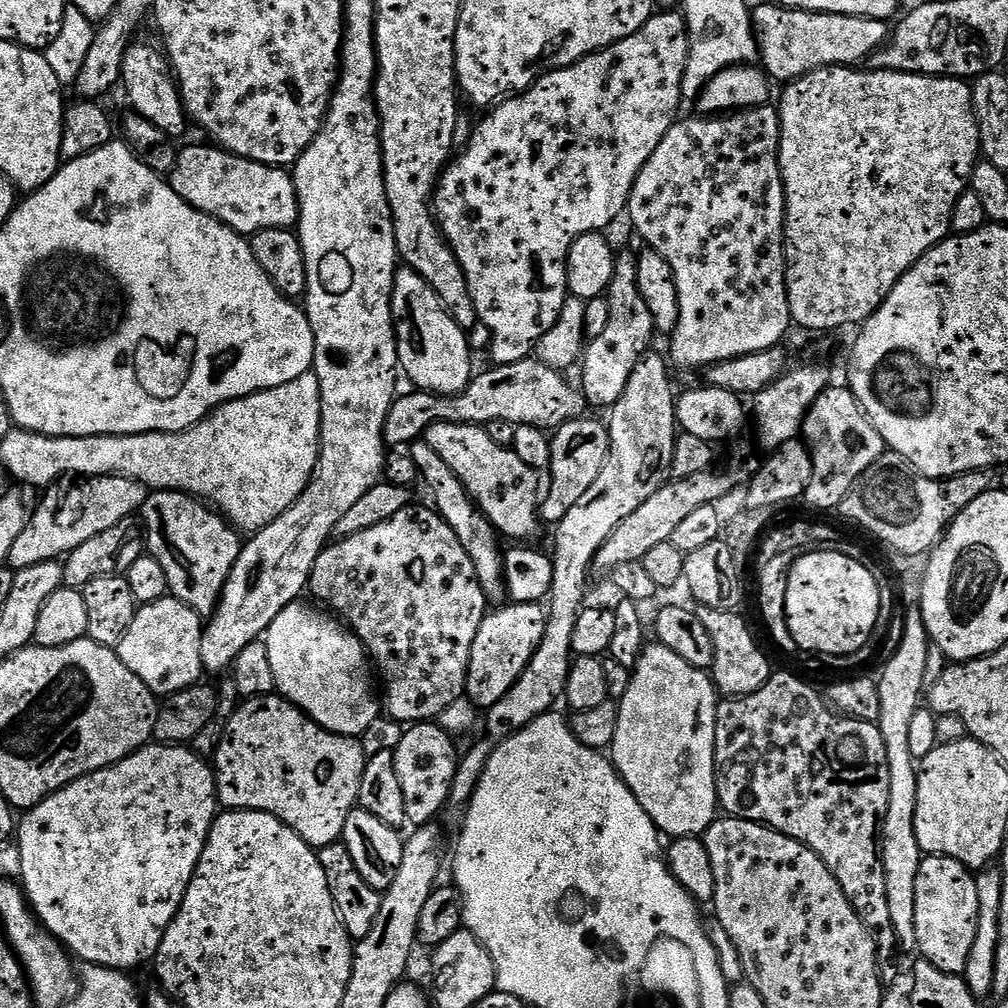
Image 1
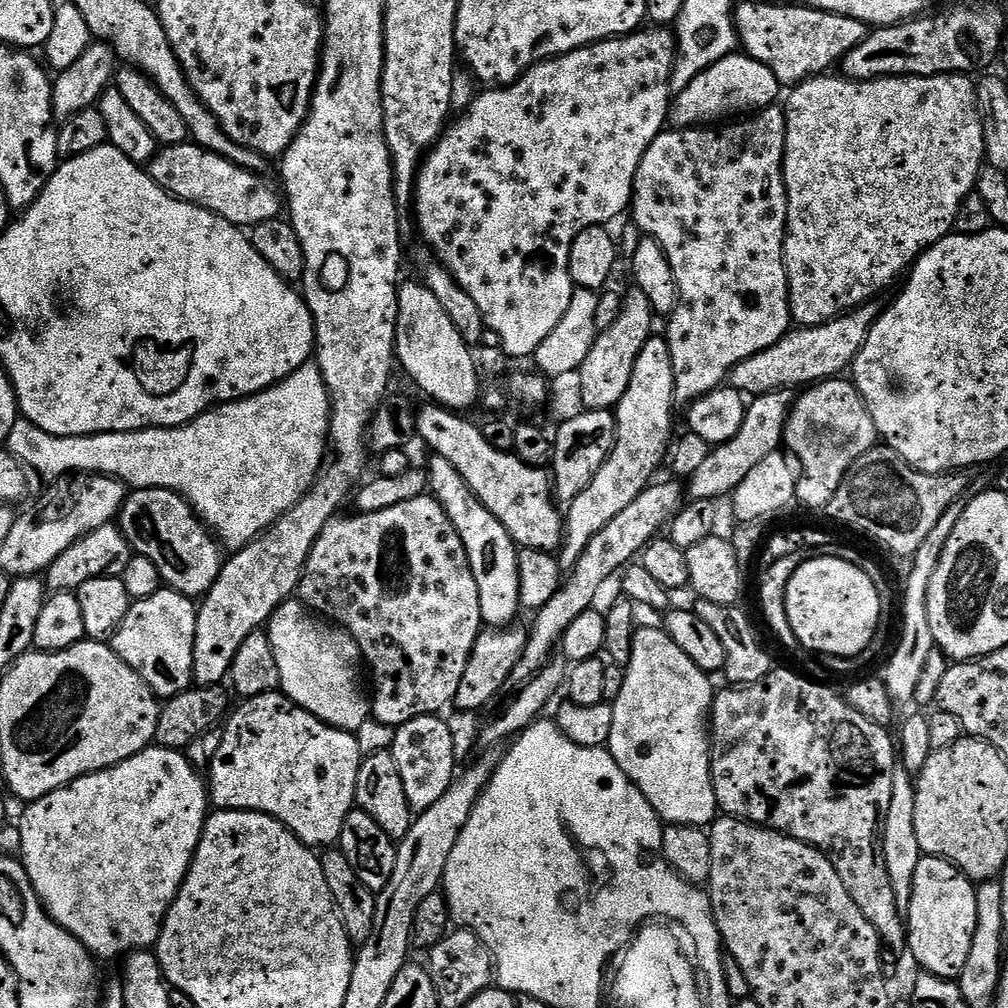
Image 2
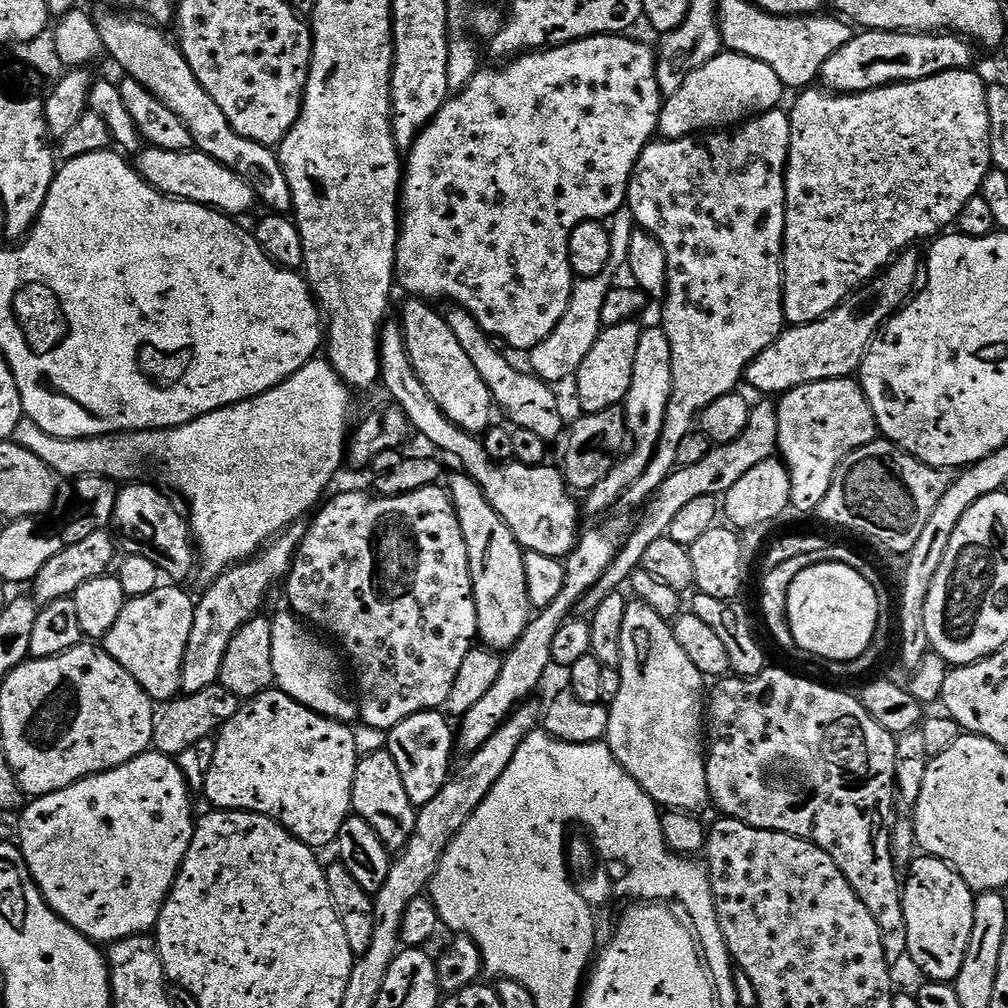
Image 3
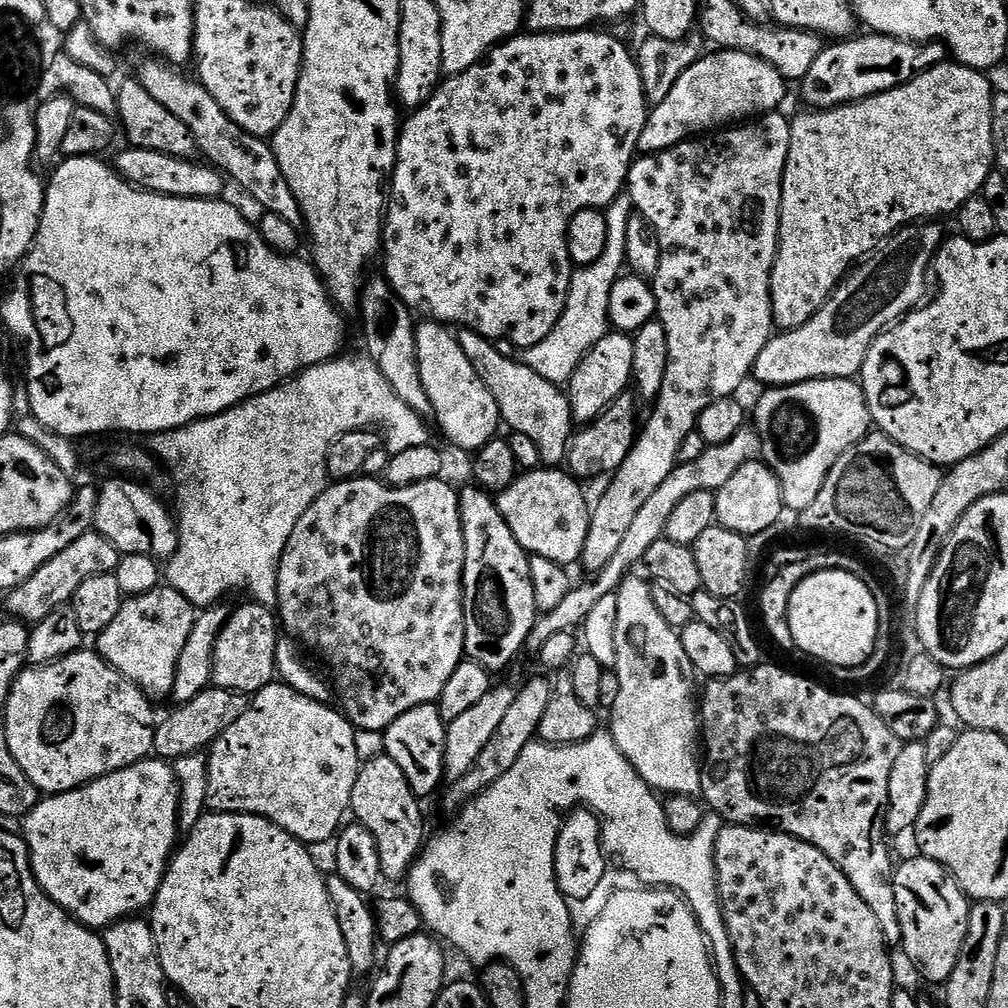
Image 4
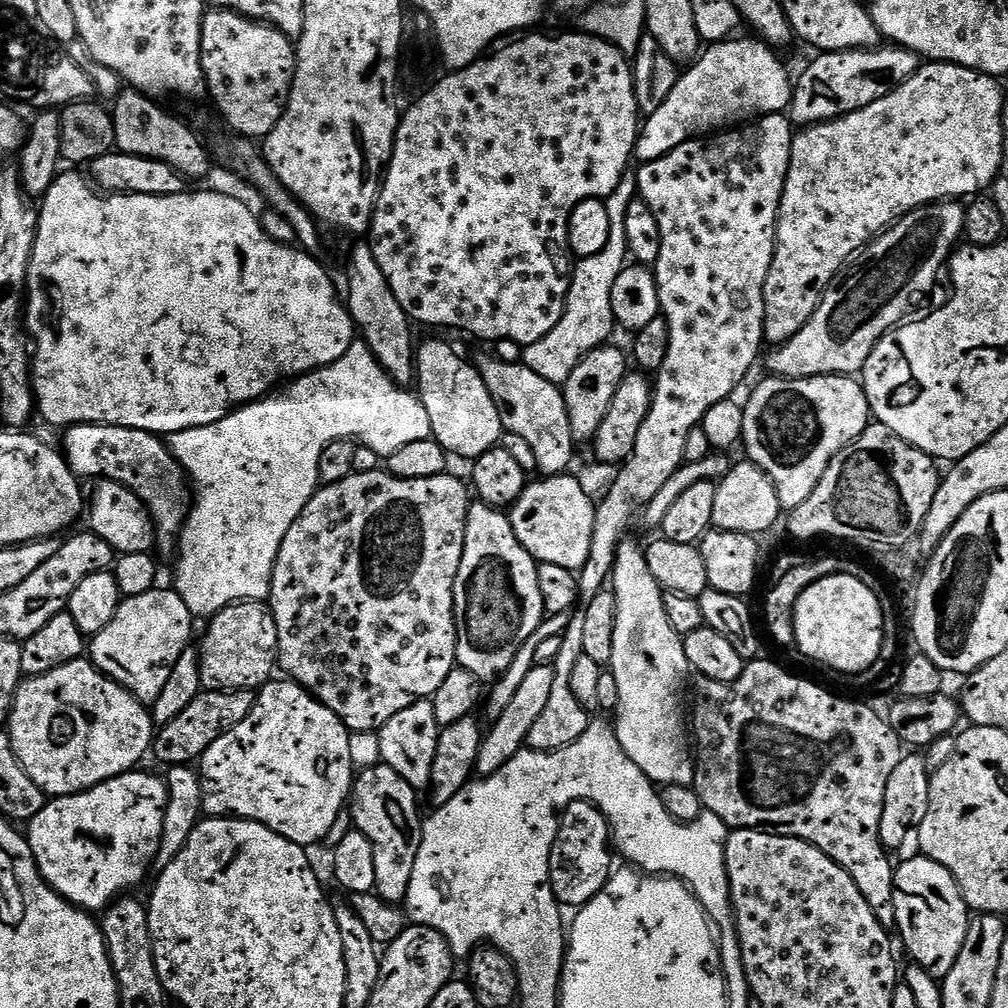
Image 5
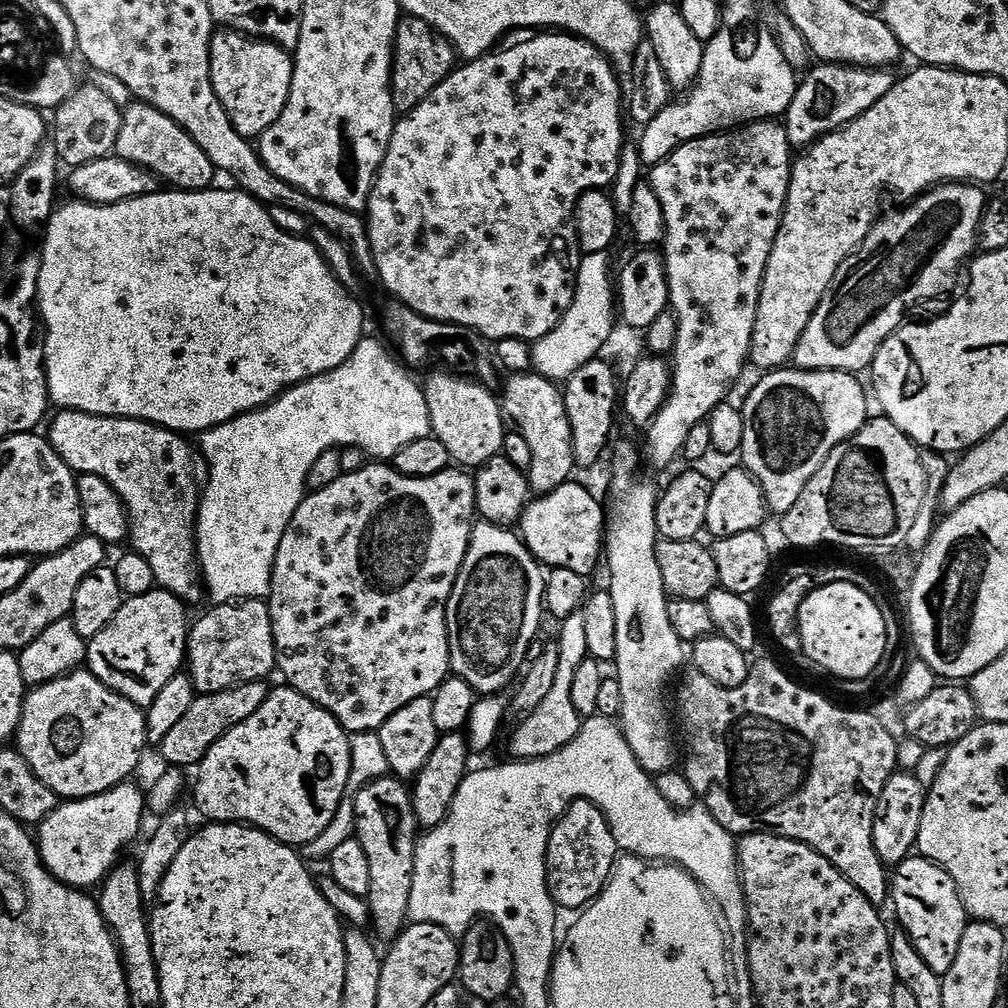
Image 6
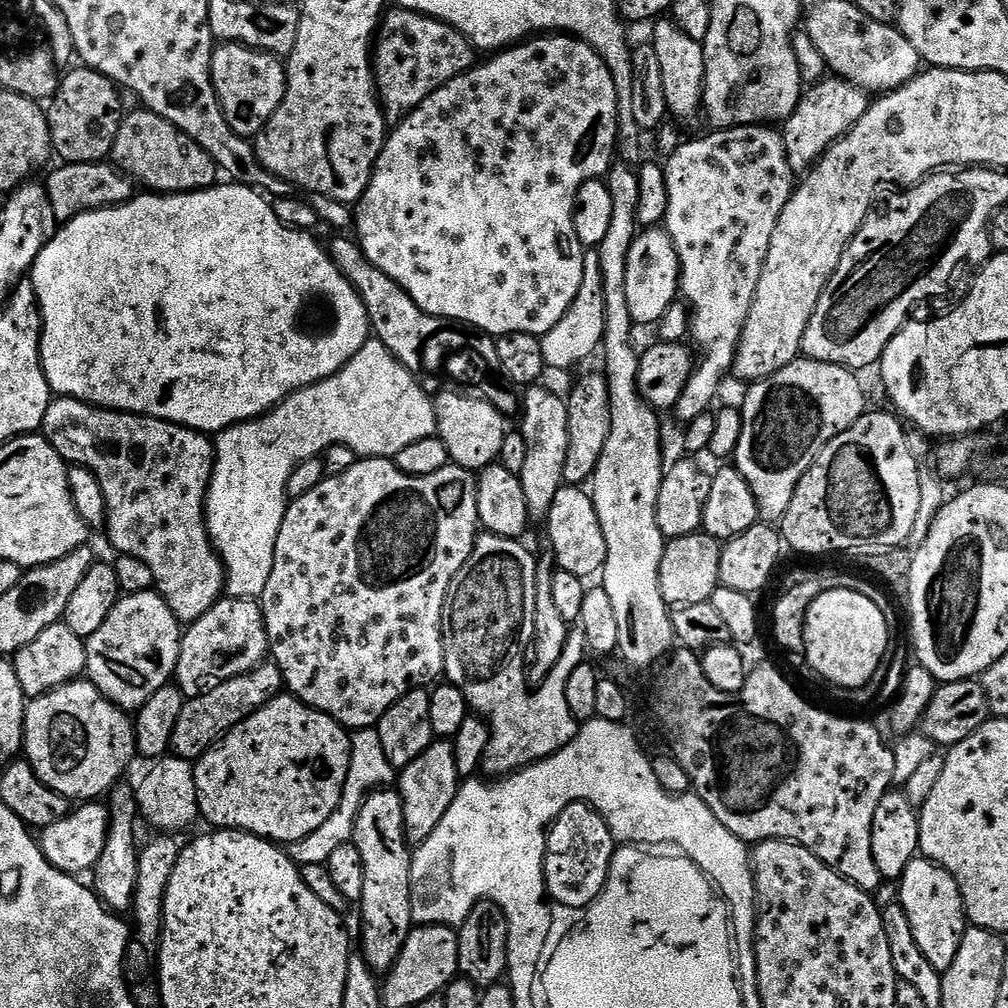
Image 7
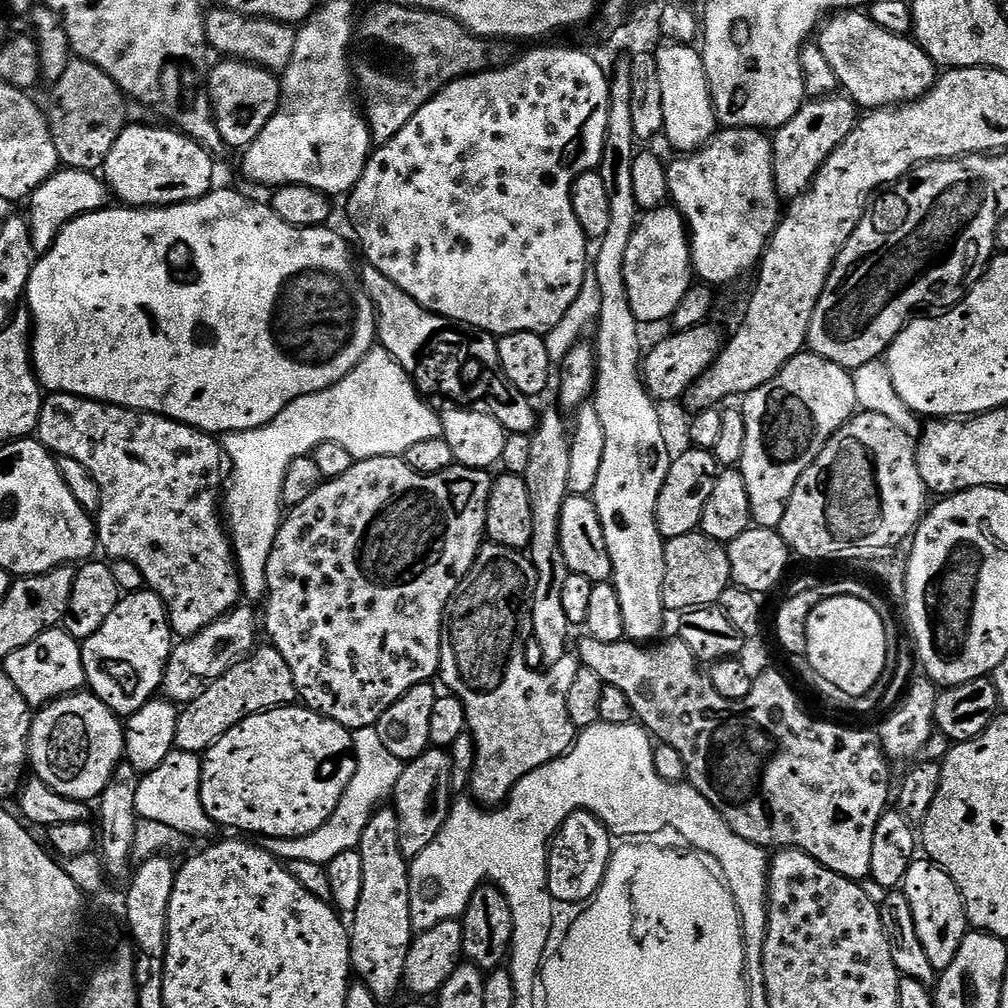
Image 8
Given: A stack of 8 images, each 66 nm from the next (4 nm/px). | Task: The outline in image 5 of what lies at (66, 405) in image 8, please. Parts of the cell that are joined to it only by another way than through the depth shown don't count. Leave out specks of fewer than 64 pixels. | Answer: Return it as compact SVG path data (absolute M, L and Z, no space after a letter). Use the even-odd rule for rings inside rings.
M74 424L62 436L63 455L81 477L113 480L126 486L148 508L152 516L154 540L162 551L177 547L178 537L188 522L194 503L190 481L184 468L176 461L172 449L159 435L146 430L105 424Z

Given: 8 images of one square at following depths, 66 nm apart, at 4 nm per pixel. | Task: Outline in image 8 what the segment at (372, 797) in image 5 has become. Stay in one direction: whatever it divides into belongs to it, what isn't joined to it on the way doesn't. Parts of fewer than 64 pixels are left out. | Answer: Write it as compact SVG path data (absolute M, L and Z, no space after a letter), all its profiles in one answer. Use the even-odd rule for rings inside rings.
M380 806L372 813L358 841L362 858L362 898L350 916L352 972L374 998L387 1002L402 992L404 967L414 939L410 918L410 860L398 846L396 809Z

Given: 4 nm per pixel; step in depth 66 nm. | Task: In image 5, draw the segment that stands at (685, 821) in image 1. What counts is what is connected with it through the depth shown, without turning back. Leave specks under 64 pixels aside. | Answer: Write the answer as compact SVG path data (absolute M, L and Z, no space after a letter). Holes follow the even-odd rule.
M631 542L621 544L618 554L616 555L616 565L612 567L610 590L616 595L614 654L612 655L610 670L614 674L614 682L618 682L618 706L614 713L614 727L616 729L618 742L622 746L622 750L626 750L630 762L634 762L634 766L638 766L638 770L642 770L642 774L646 774L646 778L651 780L653 784L657 786L666 784L673 784L674 786L695 785L698 764L694 759L693 745L690 743L690 728L686 723L686 712L684 716L684 672L687 673L689 671L686 650L684 649L683 639L676 633L674 626L670 626L670 618L666 618L666 610L664 609L664 597L666 593L664 589L660 587L659 582L654 578L654 574L650 574L650 566L646 566L644 548L641 547L641 545L631 544Z

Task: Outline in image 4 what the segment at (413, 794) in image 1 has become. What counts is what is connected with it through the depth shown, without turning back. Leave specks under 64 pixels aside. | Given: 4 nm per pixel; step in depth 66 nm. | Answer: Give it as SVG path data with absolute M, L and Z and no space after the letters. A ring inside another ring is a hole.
M423 704L402 714L402 718L395 720L384 733L386 755L398 762L402 774L406 774L406 782L410 782L410 790L414 790L418 798L430 795L439 786L440 780L445 779L445 750L446 722L441 718L436 704Z

